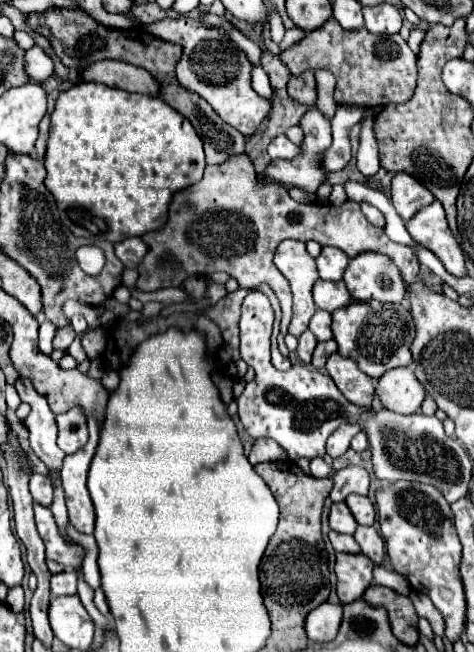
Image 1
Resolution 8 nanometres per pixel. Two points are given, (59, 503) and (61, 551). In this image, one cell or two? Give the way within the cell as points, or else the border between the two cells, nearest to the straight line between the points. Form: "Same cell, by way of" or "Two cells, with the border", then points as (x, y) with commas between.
Two cells, with the border (49, 507), (51, 509), (51, 512), (53, 513), (53, 516), (55, 517), (56, 523), (58, 524), (60, 531), (63, 533), (63, 536), (66, 537)

